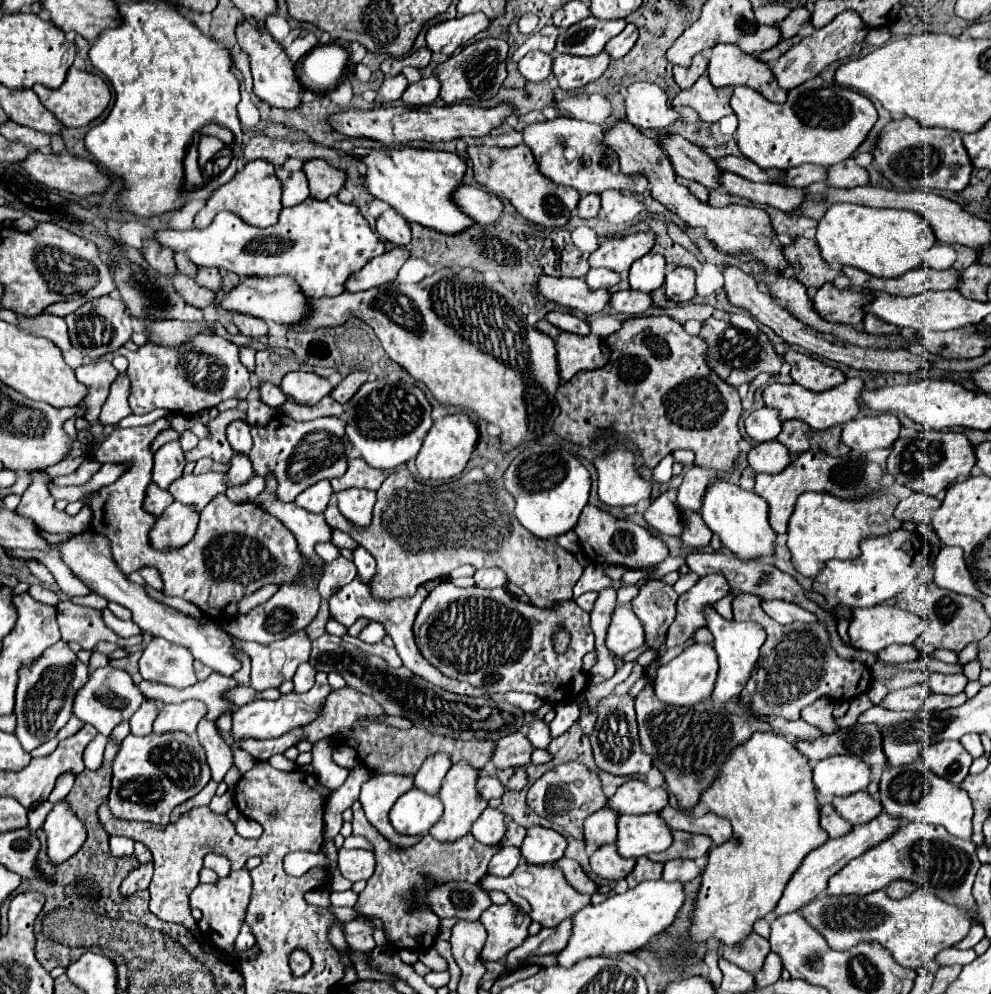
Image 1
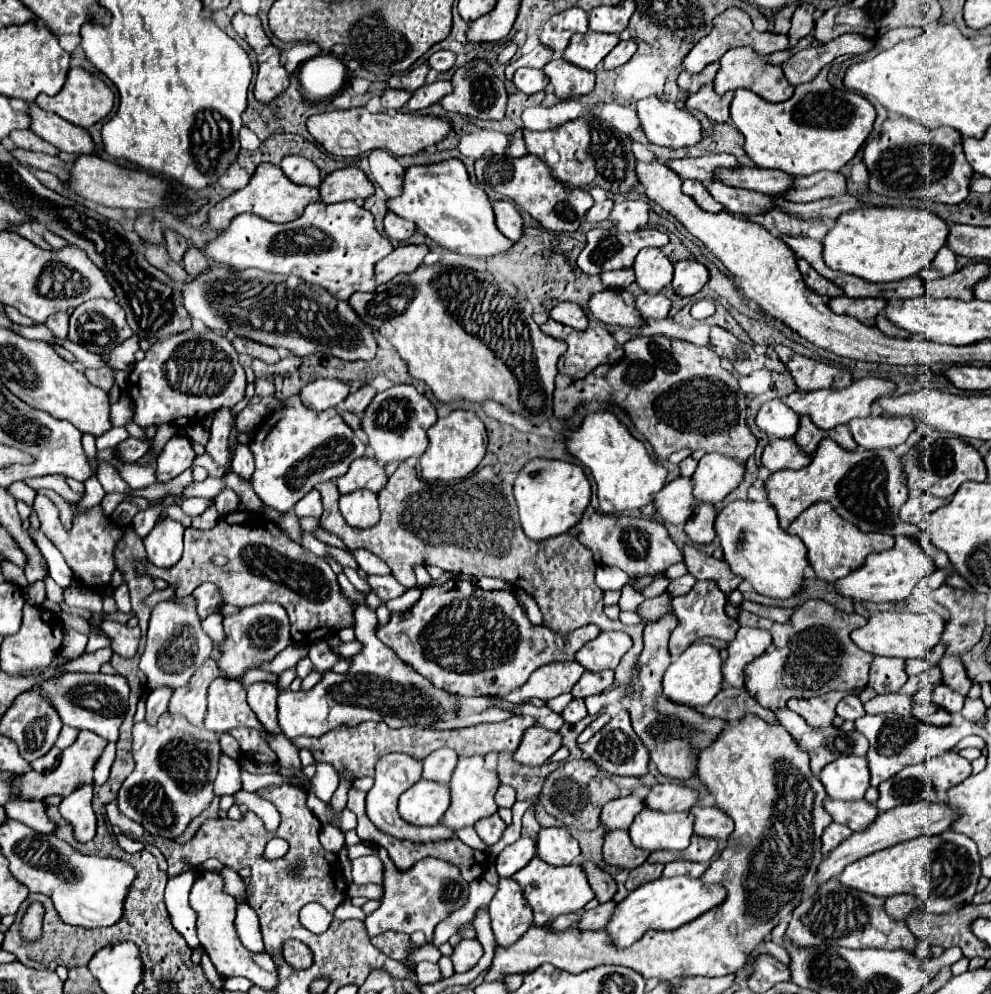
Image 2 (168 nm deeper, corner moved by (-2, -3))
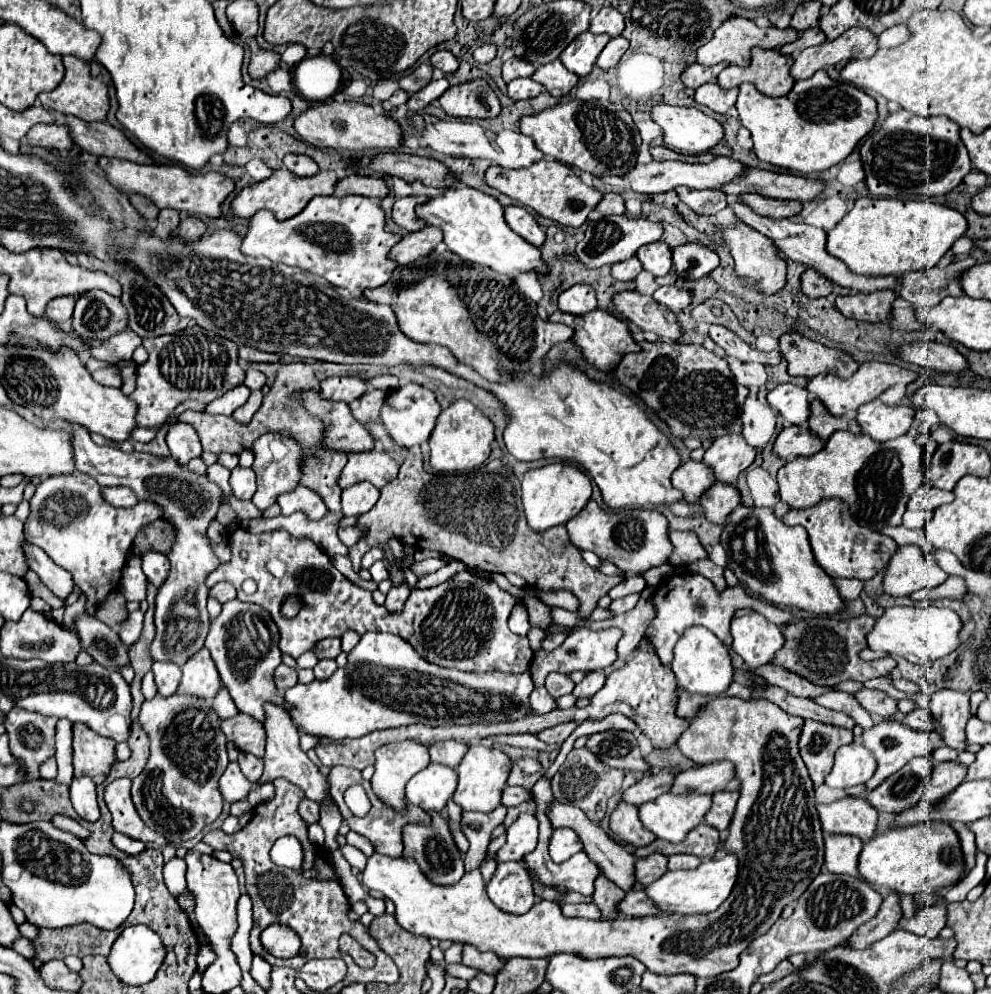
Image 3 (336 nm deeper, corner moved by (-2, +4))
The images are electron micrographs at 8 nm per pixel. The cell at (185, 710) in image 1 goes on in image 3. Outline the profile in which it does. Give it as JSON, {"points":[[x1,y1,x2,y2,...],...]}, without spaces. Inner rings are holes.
{"points":[[203,648,195,656,191,656,191,660,187,660,187,664,183,666,183,678,177,692,185,692,187,696,197,696,203,698,205,702,211,702,219,688,221,688,219,672,213,664,209,650]]}

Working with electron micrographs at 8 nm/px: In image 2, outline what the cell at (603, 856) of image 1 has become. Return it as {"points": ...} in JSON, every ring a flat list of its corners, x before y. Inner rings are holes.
{"points":[[613,829,605,835,603,853,609,865,617,865,619,869,635,869,647,861,651,851,635,847,627,829]]}

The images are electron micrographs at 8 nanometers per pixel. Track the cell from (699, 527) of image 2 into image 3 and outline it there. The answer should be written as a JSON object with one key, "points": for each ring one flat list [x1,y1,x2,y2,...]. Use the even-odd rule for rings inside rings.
{"points":[[715,482,707,492,703,492,699,506,703,508,703,516,713,524,723,524,725,518,733,512,735,506,739,506,741,496,735,490,735,486,727,486,721,482]]}

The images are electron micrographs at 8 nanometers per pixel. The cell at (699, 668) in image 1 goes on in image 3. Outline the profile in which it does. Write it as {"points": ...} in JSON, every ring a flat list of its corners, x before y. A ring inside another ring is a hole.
{"points":[[691,626,685,630,681,640,675,646,675,658,671,662,671,670,677,678,679,688,691,692,691,694,709,694,717,696,729,688,733,682,733,666,727,648,721,644,721,640,709,632,703,626]]}

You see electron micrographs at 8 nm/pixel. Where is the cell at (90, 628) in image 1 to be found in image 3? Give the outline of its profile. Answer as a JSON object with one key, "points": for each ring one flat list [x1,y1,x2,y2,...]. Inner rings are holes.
{"points":[[141,610,129,612,127,620,123,620,121,626,119,626,121,642,123,642,125,646,131,646,133,642,137,642,139,634,141,634,141,628,143,628,143,612,141,612]]}

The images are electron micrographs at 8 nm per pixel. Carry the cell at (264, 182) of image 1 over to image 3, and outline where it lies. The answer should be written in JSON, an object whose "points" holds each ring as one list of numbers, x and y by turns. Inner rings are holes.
{"points":[[279,168,279,170,273,170,273,174,253,186,247,186,243,188,231,202,231,212,239,218,251,218,257,210,265,208,265,210,271,210,279,220,287,220,295,214,299,214,307,202,313,198,313,196,319,196,319,194,333,194,333,184,337,182,337,174,327,170,327,172,319,172,311,178,301,178,301,176,295,176,293,172,289,172,287,168]]}

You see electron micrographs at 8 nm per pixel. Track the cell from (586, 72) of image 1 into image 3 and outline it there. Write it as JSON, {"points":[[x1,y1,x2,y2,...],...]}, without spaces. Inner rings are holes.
{"points":[[559,58,539,66,533,74,533,80,541,82,551,96,565,96,571,92,571,88,579,84,579,78,573,76,573,72,569,72]]}

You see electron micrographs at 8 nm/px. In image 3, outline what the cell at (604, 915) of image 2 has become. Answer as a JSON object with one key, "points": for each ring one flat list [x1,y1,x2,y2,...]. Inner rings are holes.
{"points":[[627,892,625,898,617,904,617,916,651,916,657,914,657,908,651,904,651,900,645,896,645,892]]}

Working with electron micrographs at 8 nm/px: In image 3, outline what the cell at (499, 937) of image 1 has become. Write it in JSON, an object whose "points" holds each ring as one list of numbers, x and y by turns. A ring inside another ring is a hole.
{"points":[[505,862,497,866,493,880,487,884,487,896,503,912,521,916,535,904,531,876,521,862]]}

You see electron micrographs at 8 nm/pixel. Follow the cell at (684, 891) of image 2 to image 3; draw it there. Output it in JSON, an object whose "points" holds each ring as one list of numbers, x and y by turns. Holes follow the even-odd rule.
{"points":[[727,854,719,860,703,862,699,868,693,870,665,872,659,880,645,886,645,894,651,898,655,908,659,908,663,914,693,916,701,912,717,910,729,898,735,880,737,880,737,858,733,854]]}

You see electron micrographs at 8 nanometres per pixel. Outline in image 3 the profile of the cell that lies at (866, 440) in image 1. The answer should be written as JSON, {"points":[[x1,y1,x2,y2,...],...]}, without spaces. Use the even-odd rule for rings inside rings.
{"points":[[881,400,867,402,857,410,857,422,863,434,877,442,887,442,907,434,913,420,915,410,911,406,885,406]]}

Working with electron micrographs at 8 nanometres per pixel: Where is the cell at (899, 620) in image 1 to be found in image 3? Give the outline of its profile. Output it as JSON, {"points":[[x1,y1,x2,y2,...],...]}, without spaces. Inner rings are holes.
{"points":[[927,604,925,608,893,606,885,608,883,616,875,622,873,630,867,634,867,644,871,650,881,650,891,656,903,656,913,664,931,664,937,658,947,656,961,644,959,642,961,626,963,624,957,612,953,612,951,608,937,608,933,604]]}

